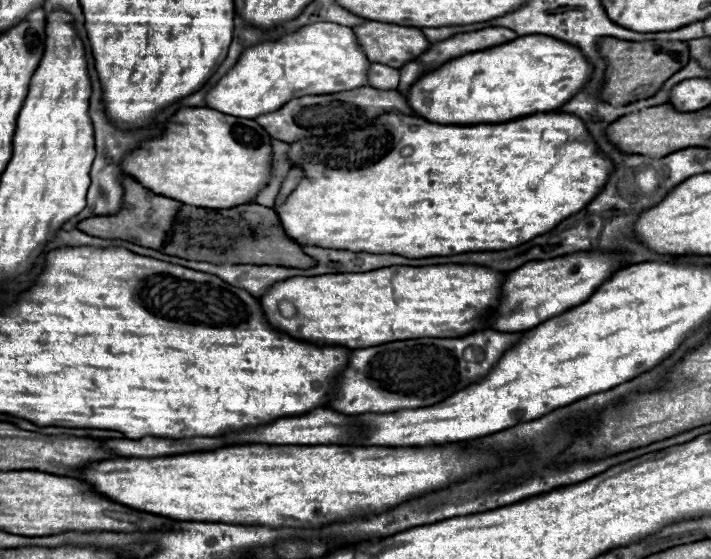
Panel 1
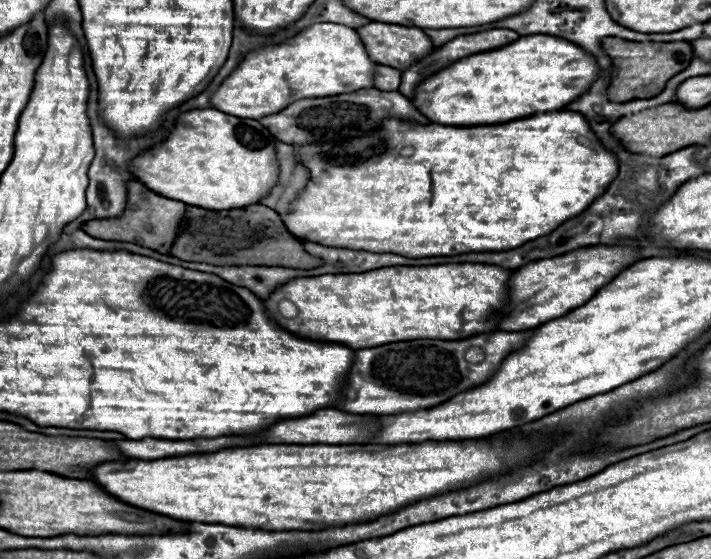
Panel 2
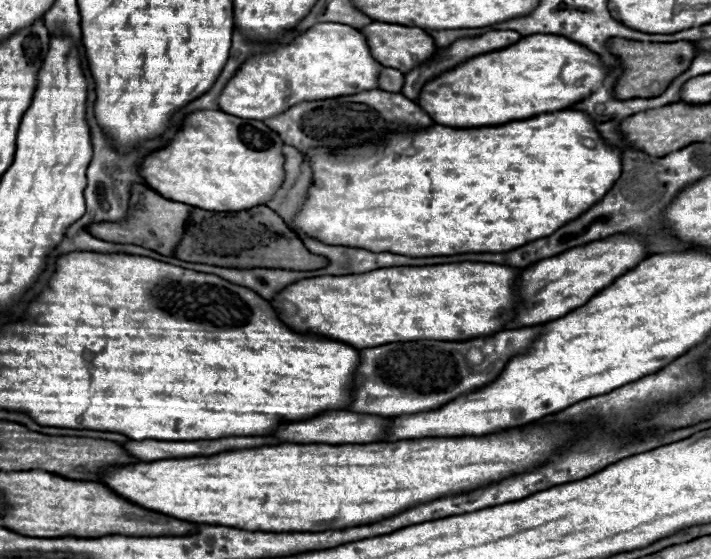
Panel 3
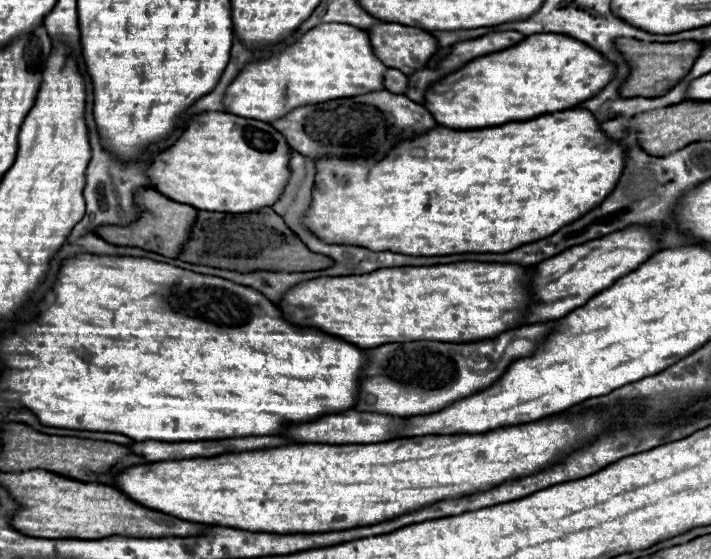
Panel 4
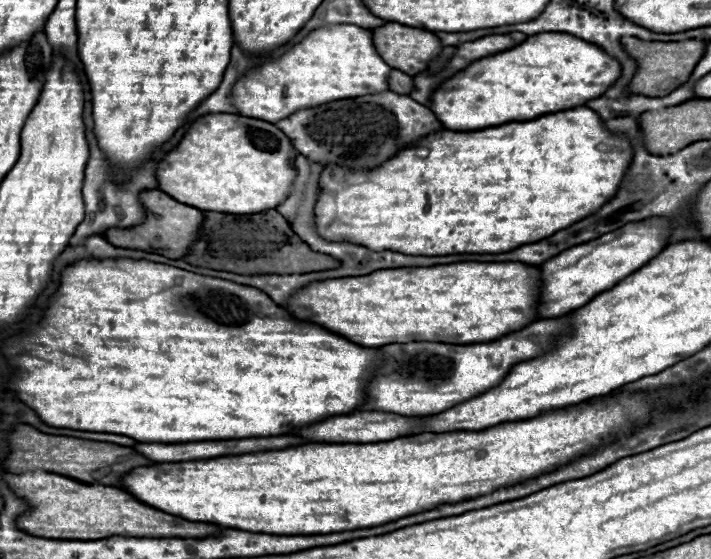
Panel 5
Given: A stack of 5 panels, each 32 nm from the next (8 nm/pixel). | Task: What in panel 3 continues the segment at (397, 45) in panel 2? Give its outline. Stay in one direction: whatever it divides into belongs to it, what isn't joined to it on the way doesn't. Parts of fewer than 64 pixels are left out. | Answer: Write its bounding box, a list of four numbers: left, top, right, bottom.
[360,22,436,74]

